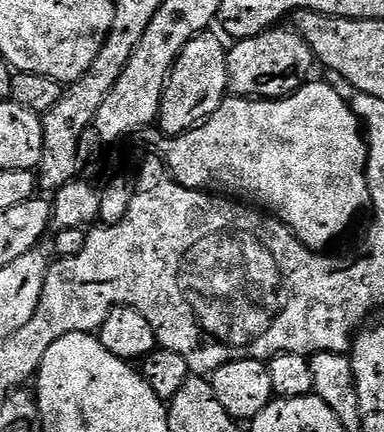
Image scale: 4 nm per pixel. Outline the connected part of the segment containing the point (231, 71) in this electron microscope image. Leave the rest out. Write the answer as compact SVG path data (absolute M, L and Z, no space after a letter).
M278 25L250 39L236 40L227 51L227 77L229 91L234 96L243 99L283 99L305 86L310 78L309 70L315 67L315 60L307 41L298 35L296 30L284 31L284 26Z

